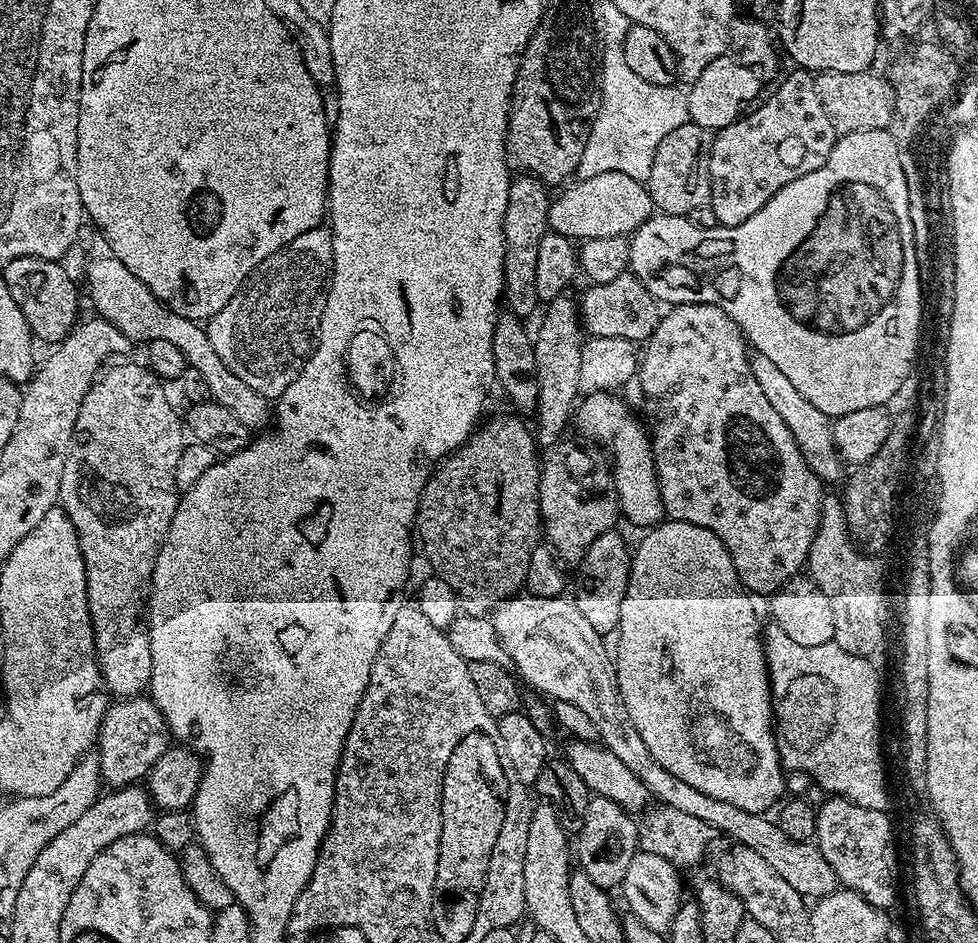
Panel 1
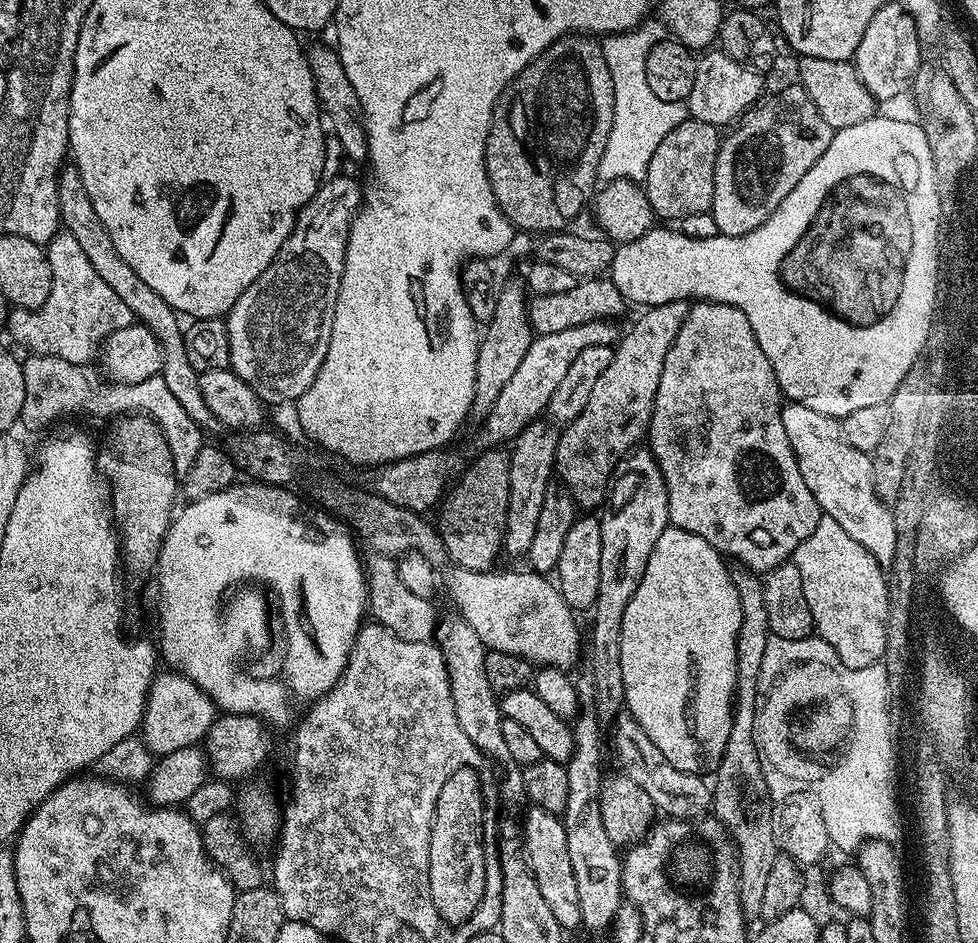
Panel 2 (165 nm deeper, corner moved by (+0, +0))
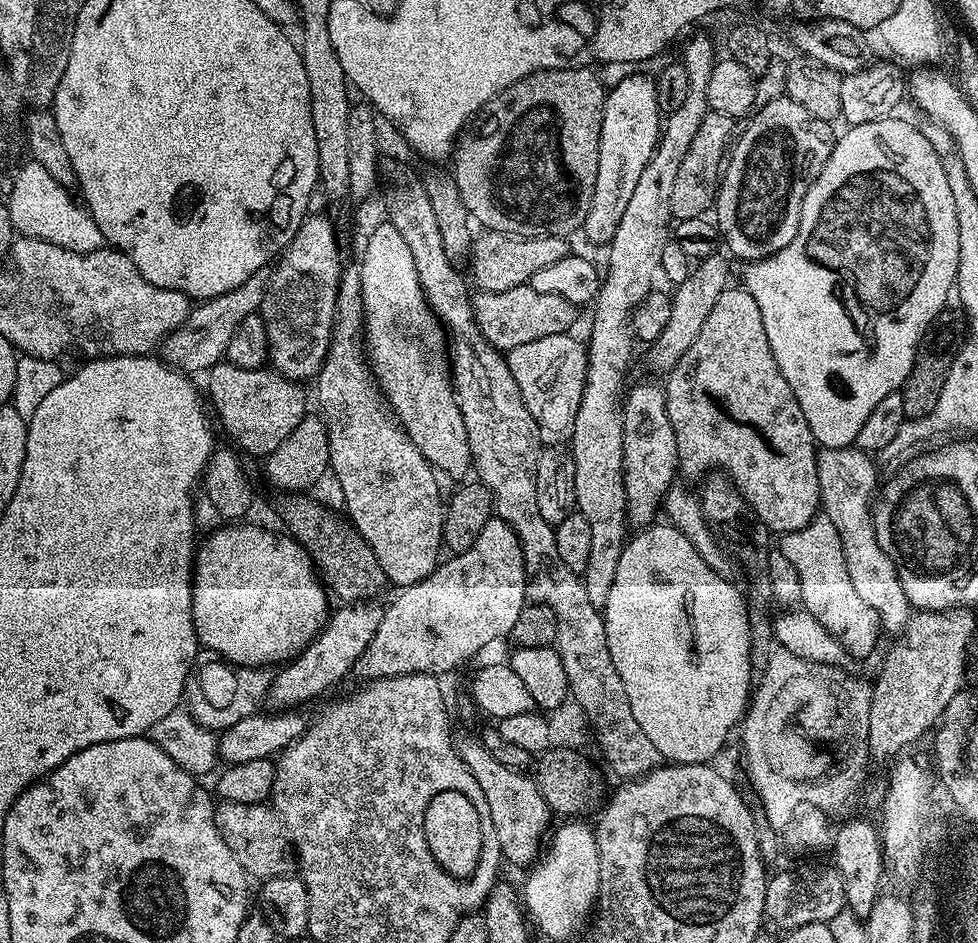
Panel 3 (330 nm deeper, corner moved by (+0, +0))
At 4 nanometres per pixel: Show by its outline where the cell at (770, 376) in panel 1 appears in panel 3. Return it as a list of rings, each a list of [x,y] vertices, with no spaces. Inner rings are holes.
[[[856,447],[826,448],[817,453],[821,511],[833,522],[840,542],[846,570],[857,595],[877,612],[885,633],[901,635],[909,622],[912,607],[902,590],[896,567],[878,544],[874,514],[866,514],[866,498],[874,498],[876,487],[866,453]]]

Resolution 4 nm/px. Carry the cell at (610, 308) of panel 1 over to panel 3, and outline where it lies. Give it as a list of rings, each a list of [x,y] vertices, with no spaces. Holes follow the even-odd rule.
[[[531,283],[501,292],[477,291],[472,309],[478,322],[478,330],[482,330],[486,342],[490,342],[505,354],[514,346],[522,346],[525,342],[538,342],[538,338],[550,338],[550,334],[571,333],[578,312],[578,306],[574,302],[558,298],[558,294],[538,294],[538,290],[534,290]]]

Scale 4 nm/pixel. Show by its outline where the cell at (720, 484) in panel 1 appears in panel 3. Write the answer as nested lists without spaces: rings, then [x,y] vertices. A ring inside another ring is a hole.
[[[729,286],[722,290],[722,294],[718,294],[718,302],[714,302],[714,310],[710,310],[709,316],[706,317],[706,323],[702,325],[702,330],[698,333],[698,338],[694,338],[694,346],[690,346],[690,350],[686,350],[686,354],[682,354],[682,358],[674,365],[672,371],[667,373],[666,380],[668,384],[663,385],[666,400],[666,414],[669,415],[670,422],[673,424],[674,437],[677,439],[677,462],[679,464],[679,471],[688,475],[690,479],[699,481],[701,478],[707,477],[709,474],[715,473],[717,470],[723,470],[732,481],[736,483],[736,488],[746,498],[746,502],[758,514],[758,518],[764,525],[773,533],[783,534],[792,531],[802,530],[812,519],[814,519],[821,511],[820,494],[819,494],[819,478],[818,466],[816,465],[818,445],[812,438],[812,431],[806,422],[806,414],[802,414],[802,406],[798,406],[798,398],[794,398],[794,390],[790,390],[790,382],[786,382],[786,378],[782,378],[782,370],[778,370],[778,362],[774,362],[774,354],[770,350],[770,342],[766,338],[766,326],[762,326],[762,310],[758,310],[758,302],[754,302],[752,295],[748,293],[748,289],[743,286]]]

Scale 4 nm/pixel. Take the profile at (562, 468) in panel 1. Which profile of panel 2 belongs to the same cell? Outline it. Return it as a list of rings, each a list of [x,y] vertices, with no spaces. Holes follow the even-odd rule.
[[[675,300],[665,304],[654,304],[641,311],[644,313],[637,318],[636,325],[629,332],[625,331],[615,345],[610,366],[606,366],[606,370],[602,370],[602,378],[594,382],[594,390],[590,390],[590,399],[586,401],[586,406],[582,406],[582,414],[578,414],[578,418],[571,420],[561,431],[554,472],[559,483],[566,485],[581,509],[596,510],[603,505],[615,467],[647,437],[648,424],[652,420],[654,410],[654,398],[658,394],[658,378],[662,378],[666,354],[674,338],[678,338],[678,330],[682,330],[682,322],[689,307],[689,301]]]

